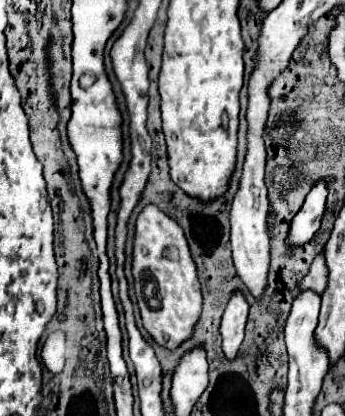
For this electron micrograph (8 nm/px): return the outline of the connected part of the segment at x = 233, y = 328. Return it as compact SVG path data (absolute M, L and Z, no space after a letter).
M241 290L233 292L229 298L229 304L223 312L221 320L221 336L223 336L223 352L227 358L235 358L239 344L243 340L243 330L249 314L249 304L247 298L243 296Z

